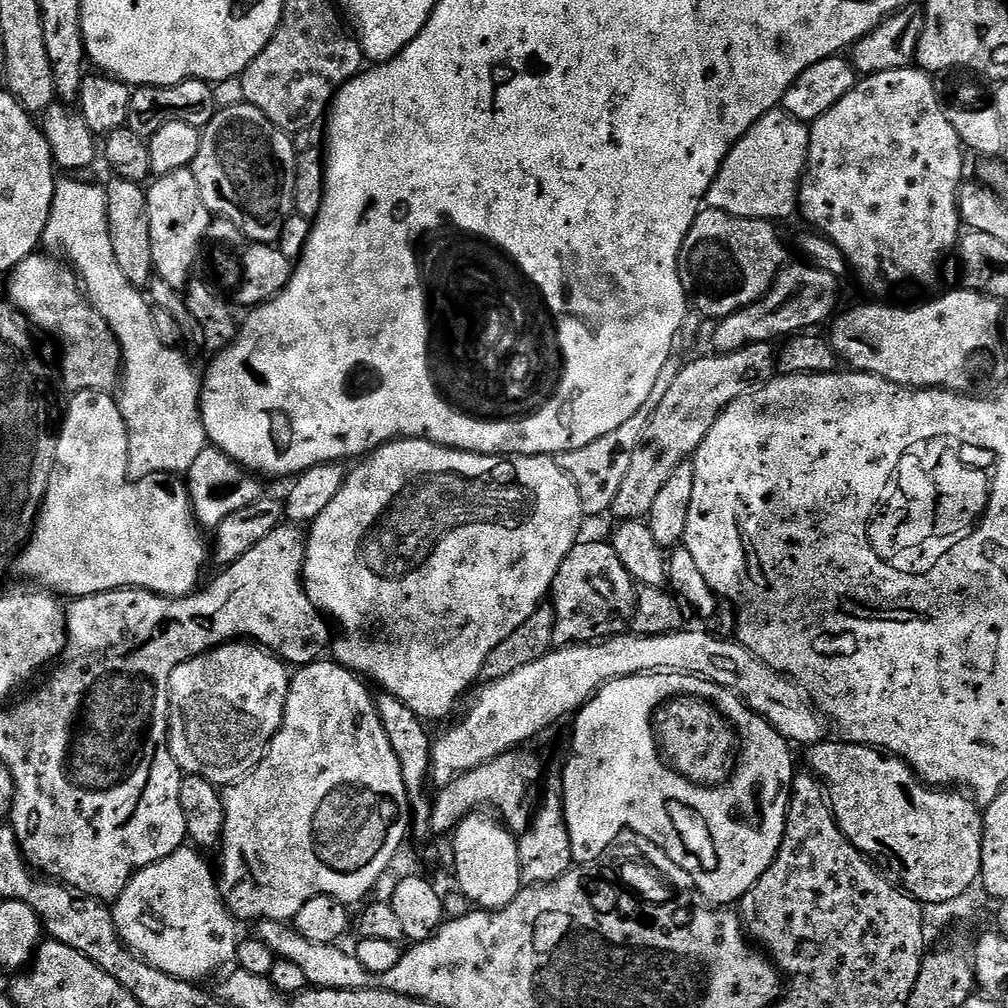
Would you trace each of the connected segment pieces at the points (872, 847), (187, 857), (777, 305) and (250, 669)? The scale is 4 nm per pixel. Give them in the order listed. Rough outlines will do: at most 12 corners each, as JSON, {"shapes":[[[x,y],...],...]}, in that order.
{"shapes":[[[826,738],[836,824],[921,905],[980,880],[984,814],[899,756]],[[195,847],[114,901],[124,943],[204,982],[236,960],[237,921]],[[789,263],[767,296],[719,321],[717,353],[819,329],[841,281]],[[251,642],[172,671],[181,773],[235,784],[284,724],[289,665]]]}

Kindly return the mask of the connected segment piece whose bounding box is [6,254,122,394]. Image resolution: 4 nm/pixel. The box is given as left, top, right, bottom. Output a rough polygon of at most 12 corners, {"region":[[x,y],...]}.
{"region":[[55,255],[12,269],[8,299],[60,340],[69,393],[111,393],[120,344]]}

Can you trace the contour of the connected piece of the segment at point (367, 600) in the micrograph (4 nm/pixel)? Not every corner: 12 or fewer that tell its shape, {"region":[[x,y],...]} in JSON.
{"region":[[383,444],[310,524],[336,663],[450,715],[586,522],[551,456]]}

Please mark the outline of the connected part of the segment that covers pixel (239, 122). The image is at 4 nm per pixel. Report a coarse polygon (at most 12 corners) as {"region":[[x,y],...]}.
{"region":[[258,106],[217,110],[196,173],[213,217],[275,245],[298,148]]}

